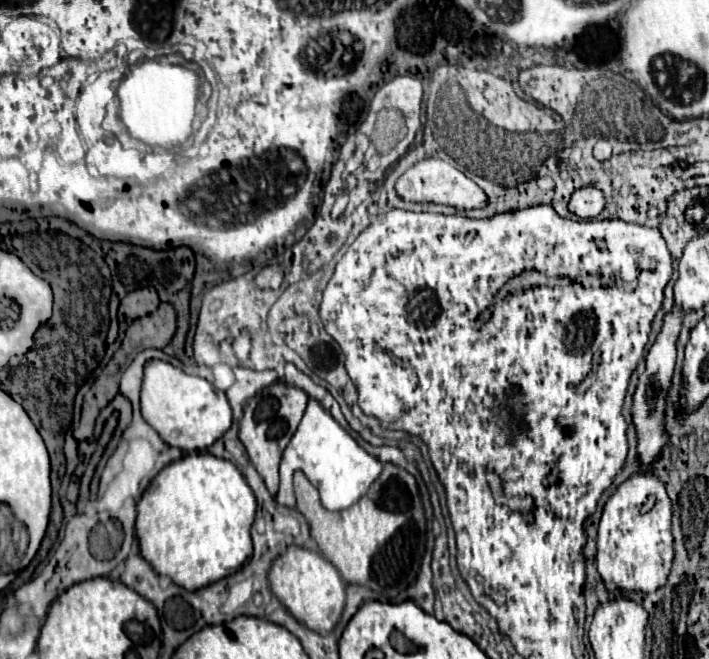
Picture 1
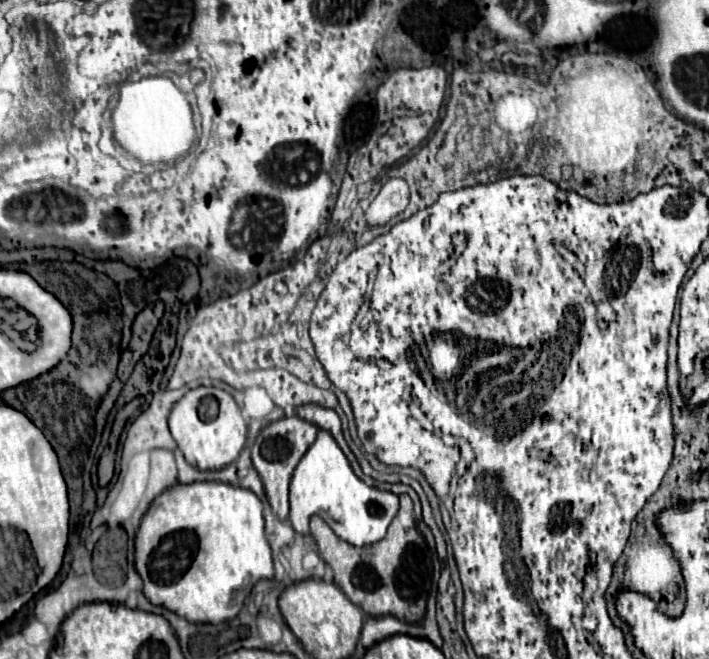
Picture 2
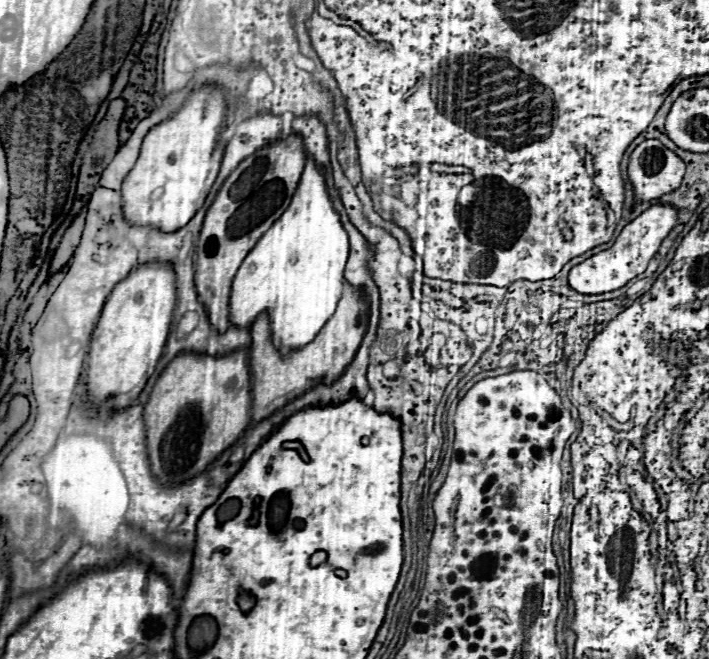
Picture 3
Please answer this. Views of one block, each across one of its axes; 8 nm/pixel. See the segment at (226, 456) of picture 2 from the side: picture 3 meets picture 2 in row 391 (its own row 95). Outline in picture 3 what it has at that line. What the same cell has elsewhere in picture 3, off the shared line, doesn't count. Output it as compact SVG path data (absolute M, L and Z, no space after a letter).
M202 86L200 90L192 92L184 106L170 118L160 124L156 124L148 136L142 142L140 158L136 160L132 172L122 182L122 212L124 218L128 220L130 226L150 226L160 232L176 232L182 226L186 226L192 216L202 208L216 176L220 170L220 160L222 160L222 148L218 146L220 134L224 132L222 118L224 118L226 102L224 102L224 92L216 86Z

